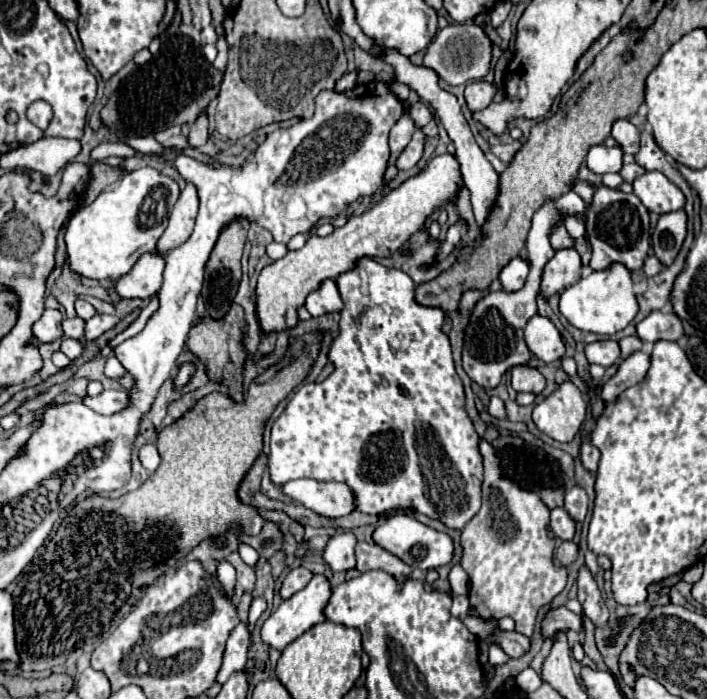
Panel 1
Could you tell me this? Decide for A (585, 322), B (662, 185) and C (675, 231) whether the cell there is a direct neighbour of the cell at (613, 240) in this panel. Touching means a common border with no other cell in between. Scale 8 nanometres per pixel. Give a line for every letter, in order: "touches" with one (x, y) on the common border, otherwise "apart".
A: touches (610, 265)
B: touches (641, 201)
C: touches (649, 241)

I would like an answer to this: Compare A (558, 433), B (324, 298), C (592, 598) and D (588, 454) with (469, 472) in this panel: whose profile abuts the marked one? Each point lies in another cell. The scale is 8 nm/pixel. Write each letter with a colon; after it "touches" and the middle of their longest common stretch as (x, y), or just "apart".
A: apart
B: touches (339, 295)
C: apart
D: apart

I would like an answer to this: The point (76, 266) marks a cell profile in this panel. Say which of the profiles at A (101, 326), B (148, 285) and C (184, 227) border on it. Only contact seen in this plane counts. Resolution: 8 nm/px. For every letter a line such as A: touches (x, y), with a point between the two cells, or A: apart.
A: apart
B: touches (133, 266)
C: touches (168, 221)

